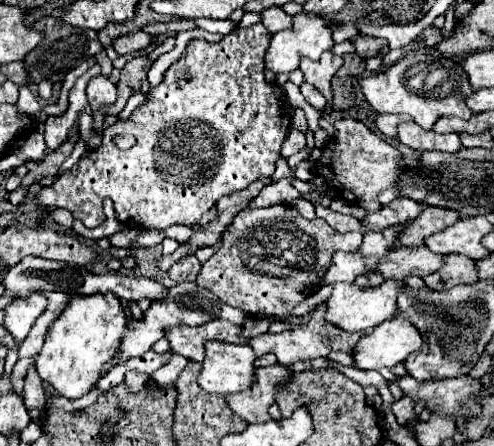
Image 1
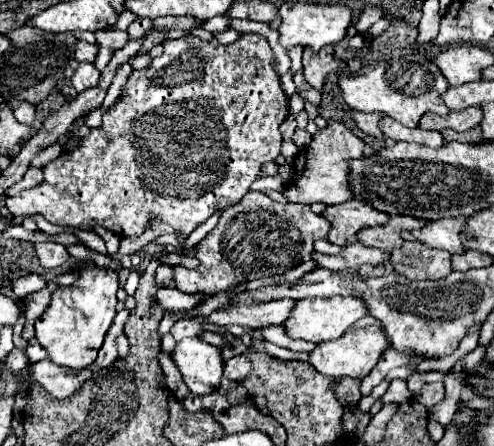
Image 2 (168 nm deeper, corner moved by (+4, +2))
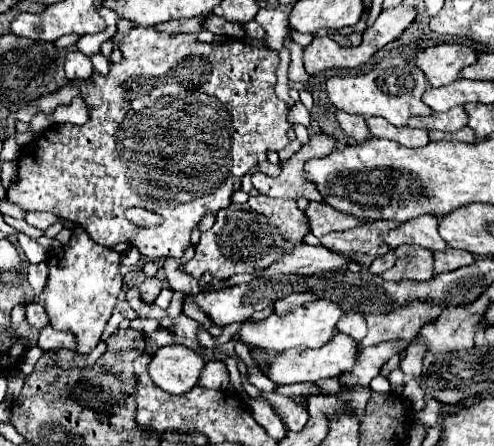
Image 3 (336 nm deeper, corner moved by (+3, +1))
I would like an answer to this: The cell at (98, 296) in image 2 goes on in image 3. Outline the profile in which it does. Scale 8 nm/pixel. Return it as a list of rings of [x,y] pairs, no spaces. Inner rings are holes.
[[[77,227],[67,245],[47,253],[47,263],[49,279],[43,295],[51,327],[71,333],[77,343],[77,353],[87,355],[101,341],[103,329],[117,305],[117,295],[123,289],[123,277],[119,273],[121,255],[95,243],[83,227]]]

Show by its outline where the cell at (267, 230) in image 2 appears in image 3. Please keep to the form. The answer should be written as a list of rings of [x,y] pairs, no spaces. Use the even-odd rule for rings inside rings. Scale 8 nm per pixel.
[[[265,195],[249,197],[243,205],[217,211],[215,225],[201,233],[195,257],[181,265],[181,271],[195,279],[201,279],[203,273],[211,273],[217,279],[225,279],[235,273],[257,273],[283,259],[293,251],[293,247],[301,245],[309,231],[309,219],[293,199],[271,199]]]

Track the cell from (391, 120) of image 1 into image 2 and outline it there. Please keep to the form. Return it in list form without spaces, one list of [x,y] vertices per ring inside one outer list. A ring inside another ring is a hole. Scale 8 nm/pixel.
[[[354,112],[354,114],[352,114],[352,118],[354,118],[356,126],[358,126],[358,128],[360,128],[364,134],[368,134],[368,136],[374,136],[374,138],[382,138],[382,132],[380,132],[380,128],[378,128],[378,120],[382,118],[380,114]]]

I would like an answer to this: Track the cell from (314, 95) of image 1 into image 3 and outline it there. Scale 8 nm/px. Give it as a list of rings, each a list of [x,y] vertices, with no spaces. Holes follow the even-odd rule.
[[[290,33],[284,39],[284,46],[289,49],[291,62],[289,63],[289,79],[291,81],[299,81],[303,85],[309,83],[309,75],[305,73],[303,69],[303,59],[301,59],[301,53],[303,49],[295,43],[290,37]]]

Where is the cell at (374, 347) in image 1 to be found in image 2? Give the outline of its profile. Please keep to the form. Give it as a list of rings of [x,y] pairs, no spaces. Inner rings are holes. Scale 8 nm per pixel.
[[[372,324],[372,326],[348,330],[344,336],[332,340],[332,342],[318,344],[314,350],[308,352],[308,364],[312,364],[314,370],[318,370],[320,374],[326,374],[326,376],[364,378],[374,368],[374,364],[378,362],[380,354],[386,348],[388,348],[388,342],[386,342],[384,330],[380,326],[376,326],[376,324]]]

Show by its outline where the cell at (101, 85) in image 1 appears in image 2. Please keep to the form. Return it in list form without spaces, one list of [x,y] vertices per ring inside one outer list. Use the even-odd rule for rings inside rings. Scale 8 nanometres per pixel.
[[[80,62],[70,78],[72,86],[78,90],[78,92],[84,92],[88,88],[94,88],[98,84],[98,78],[100,78],[100,72],[96,70],[94,64],[90,62]]]

